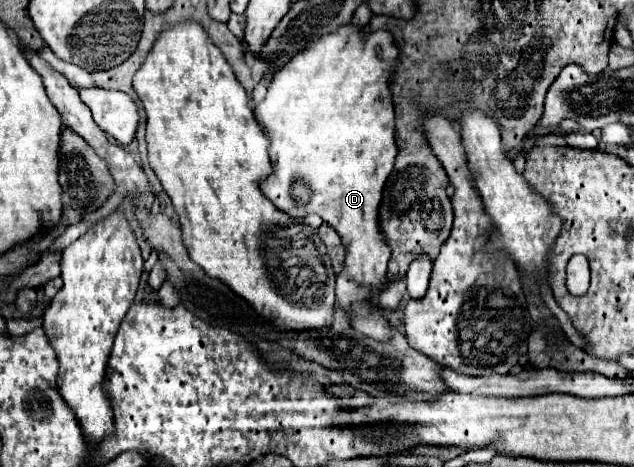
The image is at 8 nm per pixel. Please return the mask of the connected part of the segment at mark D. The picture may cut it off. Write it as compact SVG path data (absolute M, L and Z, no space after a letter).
M350 21L348 25L340 25L336 33L326 33L320 41L312 41L296 53L292 61L280 67L268 85L264 101L254 109L254 117L270 139L270 161L274 169L272 175L262 181L264 195L290 217L302 219L316 213L324 219L324 223L336 229L346 249L344 269L336 281L336 301L350 317L352 327L376 341L388 341L392 337L390 321L384 317L382 309L374 307L370 301L388 289L390 247L378 223L378 209L384 183L398 155L390 93L390 77L398 59L398 47L386 29L372 33L368 27L360 29Z

